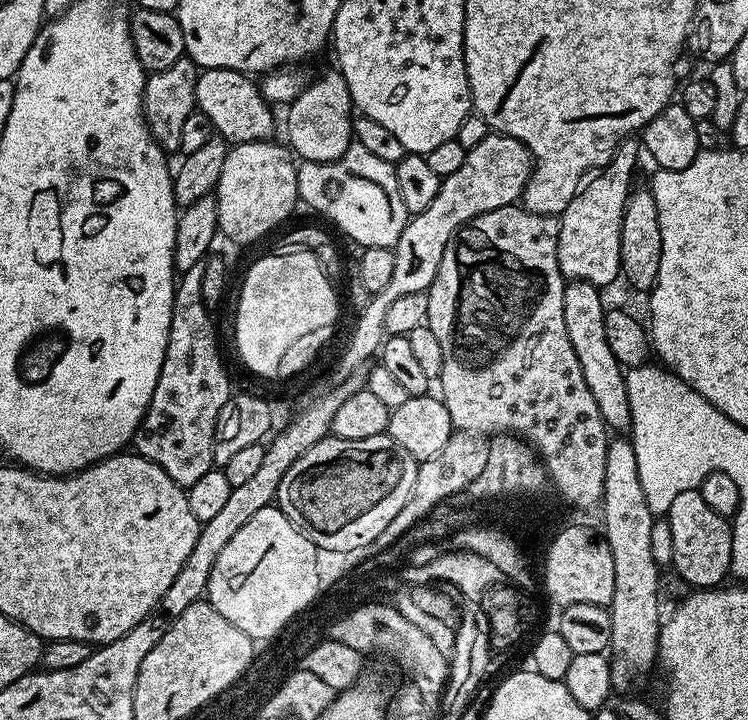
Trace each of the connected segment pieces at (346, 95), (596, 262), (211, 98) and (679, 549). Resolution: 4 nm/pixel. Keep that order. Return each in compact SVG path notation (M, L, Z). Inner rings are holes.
M331 71L317 80L315 77L304 87L302 94L298 94L298 98L286 108L287 147L304 162L313 160L321 164L339 160L354 143L354 105L350 98L350 90L339 71Z
M632 138L625 140L613 154L612 161L577 191L566 210L559 215L558 266L565 281L585 280L603 286L621 279L620 223L624 217L624 204L633 187L632 171L636 168L636 155L642 152L641 145L634 141Z
M229 68L203 69L196 78L196 108L210 118L215 135L223 136L229 145L272 140L275 137L273 105L268 103L260 92L259 83L249 73Z
M692 488L674 498L666 509L670 538L674 538L674 558L671 567L696 590L711 590L725 583L732 571L732 524L714 514L706 506L702 494Z

